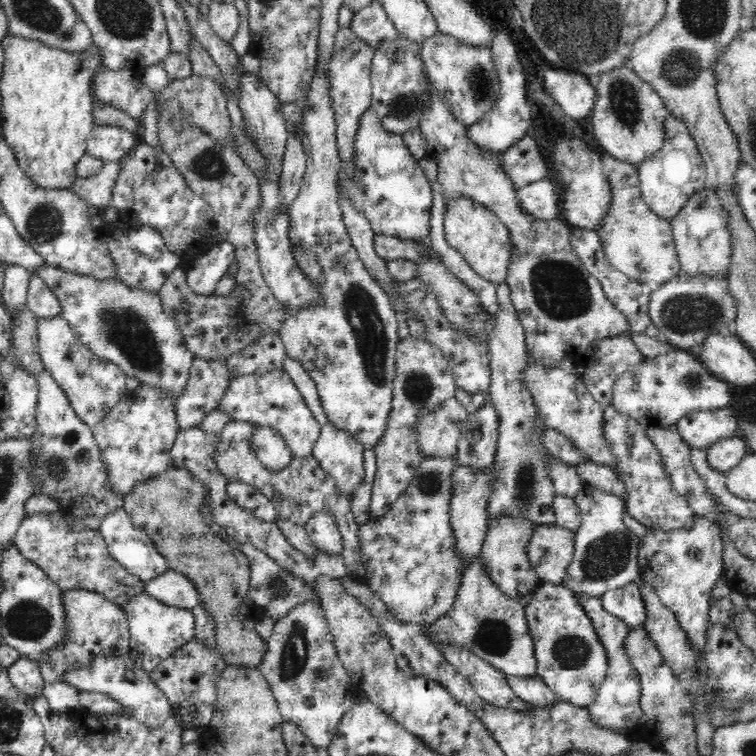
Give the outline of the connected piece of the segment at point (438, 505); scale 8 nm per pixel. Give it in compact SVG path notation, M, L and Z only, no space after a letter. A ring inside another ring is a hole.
M457 456L452 458L424 459L416 470L410 486L396 499L390 507L390 512L376 521L359 524L358 542L361 550L365 578L356 578L367 583L386 605L388 612L402 624L433 623L438 618L447 615L457 599L461 585L463 566L461 558L455 551L455 540L450 526L451 476L453 470L460 465Z

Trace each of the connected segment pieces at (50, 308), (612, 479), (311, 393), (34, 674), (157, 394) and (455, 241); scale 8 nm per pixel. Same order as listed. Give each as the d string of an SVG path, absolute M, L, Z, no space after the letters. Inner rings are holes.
M35 274L31 276L30 284L28 284L26 307L34 312L37 318L54 318L62 314L58 297L44 280Z
M584 461L583 463L578 463L575 468L580 480L584 484L589 484L594 488L600 488L600 490L615 494L622 500L627 497L624 481L617 477L612 467Z
M286 356L284 359L283 368L304 398L308 409L310 409L312 415L314 415L314 419L316 419L320 426L324 426L328 422L328 419L326 418L324 408L322 408L316 383L310 378L310 375L304 371L302 364L300 364L298 360L290 358L290 356Z
M21 656L7 667L7 671L10 682L24 694L34 698L43 694L45 680L42 678L36 660Z
M140 385L118 401L92 429L106 463L107 483L116 494L125 497L136 484L160 476L166 468L174 465L170 451L180 430L176 422L175 401L161 388Z
M456 198L446 202L444 230L446 241L484 280L497 286L507 281L513 258L513 243L508 227L489 208L471 198Z

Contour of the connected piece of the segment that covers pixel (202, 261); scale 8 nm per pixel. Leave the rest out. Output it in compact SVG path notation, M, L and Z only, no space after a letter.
M218 237L218 242L212 248L207 248L203 255L186 266L188 287L198 295L214 295L218 282L235 260L234 246Z

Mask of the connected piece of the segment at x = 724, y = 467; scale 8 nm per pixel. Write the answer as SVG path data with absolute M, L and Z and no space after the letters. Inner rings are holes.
M738 437L720 439L705 449L706 460L710 468L720 472L728 472L737 465L746 453L746 444Z

